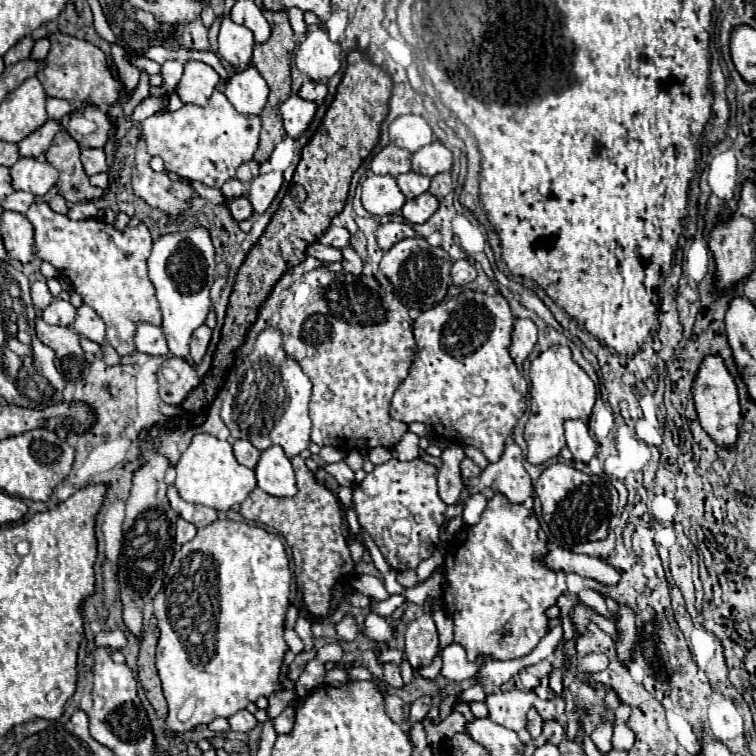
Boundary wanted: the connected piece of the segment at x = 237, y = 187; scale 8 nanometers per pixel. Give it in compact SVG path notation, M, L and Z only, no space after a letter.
M231 179L231 181L227 181L227 185L221 187L223 195L225 195L229 201L235 199L235 197L243 197L243 195L247 193L247 189L249 189L249 185L247 185L247 183L241 183L241 181L237 181L237 179Z

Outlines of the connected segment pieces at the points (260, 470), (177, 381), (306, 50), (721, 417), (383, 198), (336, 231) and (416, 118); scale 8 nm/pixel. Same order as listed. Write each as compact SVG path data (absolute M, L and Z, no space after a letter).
M273 445L261 453L255 473L257 473L257 485L269 495L293 497L297 493L295 471L283 447L279 445Z
M171 357L167 359L159 371L159 393L161 399L169 405L181 405L183 399L199 385L199 377L195 373L195 367L191 367L185 359L181 357Z
M311 27L295 51L295 67L313 81L329 81L341 69L341 47L321 27Z
M705 355L705 359L699 365L699 371L695 373L691 391L693 391L693 401L695 401L695 409L697 409L701 427L709 433L709 437L715 443L719 443L723 447L733 445L737 441L737 425L741 421L741 409L739 409L735 379L727 371L721 355Z
M369 173L363 181L363 207L377 217L401 213L401 207L405 203L405 195L401 193L397 181L389 175L373 175Z
M333 223L333 225L327 229L327 233L325 233L319 241L321 241L323 245L331 245L331 247L343 249L343 247L347 247L347 245L349 245L349 239L351 239L349 231L347 231L343 225Z
M401 115L389 125L391 143L411 153L433 141L433 131L421 115Z

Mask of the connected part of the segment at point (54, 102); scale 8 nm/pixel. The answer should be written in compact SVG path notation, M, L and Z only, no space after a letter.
M49 97L47 99L47 113L49 113L49 119L53 121L61 121L65 115L69 115L73 109L71 105L65 101L65 99L53 99Z

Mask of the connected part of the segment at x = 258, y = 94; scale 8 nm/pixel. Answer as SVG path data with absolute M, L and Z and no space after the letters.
M255 67L247 69L247 73L235 73L229 81L221 79L217 89L225 93L233 107L243 115L259 115L269 97L269 87Z

